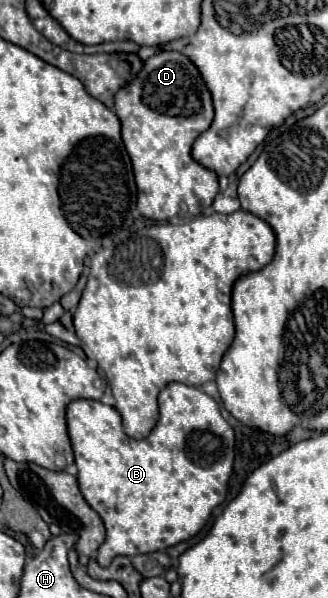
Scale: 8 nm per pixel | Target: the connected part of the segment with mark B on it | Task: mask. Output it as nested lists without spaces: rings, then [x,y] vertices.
[[[168,383],[160,395],[160,419],[144,439],[130,439],[114,407],[92,399],[76,399],[66,407],[68,435],[78,467],[78,487],[86,503],[102,517],[106,539],[98,549],[98,565],[108,567],[116,555],[164,551],[194,537],[208,521],[212,509],[226,499],[226,487],[234,461],[234,431],[224,423],[220,405],[202,389],[184,383]]]

